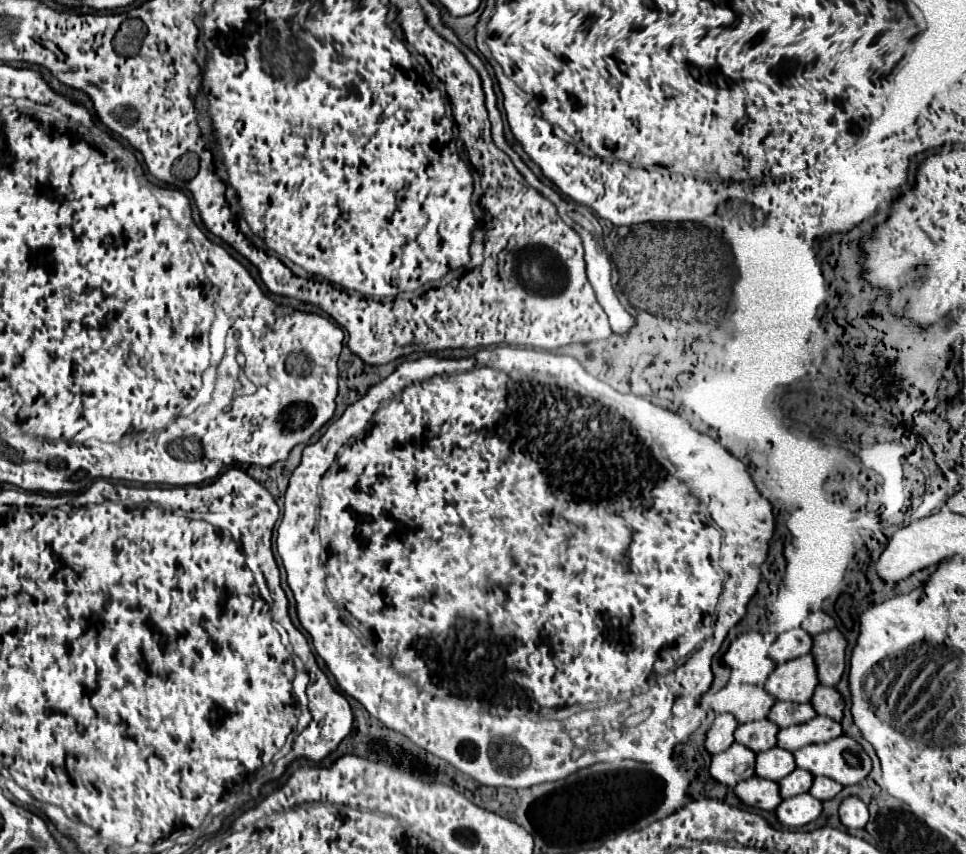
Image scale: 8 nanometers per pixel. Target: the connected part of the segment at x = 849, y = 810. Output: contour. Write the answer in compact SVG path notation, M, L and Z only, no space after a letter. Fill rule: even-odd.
M853 795L853 797L847 797L841 803L839 817L841 817L841 823L847 829L861 829L869 821L869 809L867 809L867 805L859 797Z

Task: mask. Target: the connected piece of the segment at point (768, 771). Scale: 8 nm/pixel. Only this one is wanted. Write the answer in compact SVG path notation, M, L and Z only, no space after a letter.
M773 747L769 751L757 753L757 769L755 769L755 773L759 777L779 781L781 777L787 777L795 767L797 765L795 765L793 753L787 751L787 749Z

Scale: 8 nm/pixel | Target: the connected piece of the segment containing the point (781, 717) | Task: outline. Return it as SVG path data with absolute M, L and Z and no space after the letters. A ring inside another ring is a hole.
M777 701L769 711L769 719L777 723L781 729L797 723L805 723L813 719L817 713L811 703L791 703L791 701Z

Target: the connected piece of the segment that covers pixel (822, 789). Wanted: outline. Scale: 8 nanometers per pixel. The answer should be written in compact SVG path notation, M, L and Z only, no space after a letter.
M815 777L813 787L811 787L809 793L811 793L813 797L817 797L819 801L827 801L827 799L833 799L841 789L843 789L843 787L841 787L837 781L829 779L829 777Z

